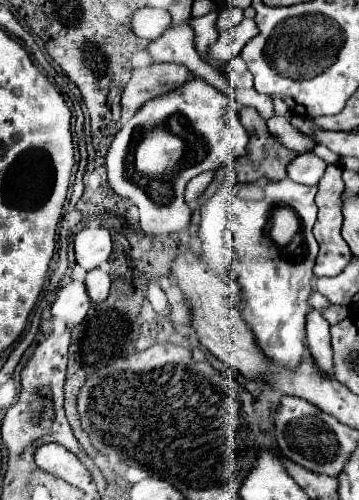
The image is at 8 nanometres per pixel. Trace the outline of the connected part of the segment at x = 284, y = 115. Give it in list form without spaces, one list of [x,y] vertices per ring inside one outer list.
[[[273,96],[273,106],[275,106],[275,116],[267,121],[269,136],[277,140],[283,148],[297,154],[313,150],[313,142],[301,136],[301,132],[297,132],[297,129],[290,124],[291,112],[281,96]]]

